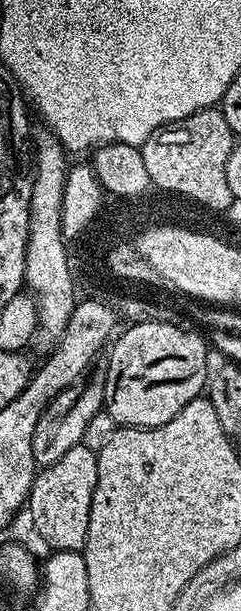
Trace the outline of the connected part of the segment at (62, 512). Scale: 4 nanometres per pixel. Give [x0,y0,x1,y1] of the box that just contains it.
[25,443,99,552]

